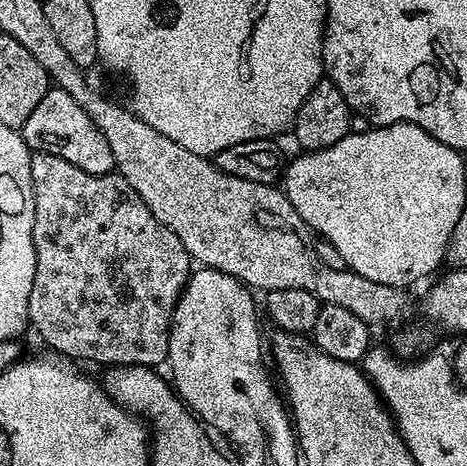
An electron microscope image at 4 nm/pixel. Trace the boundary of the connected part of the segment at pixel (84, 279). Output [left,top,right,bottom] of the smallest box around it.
[27,151,191,368]

